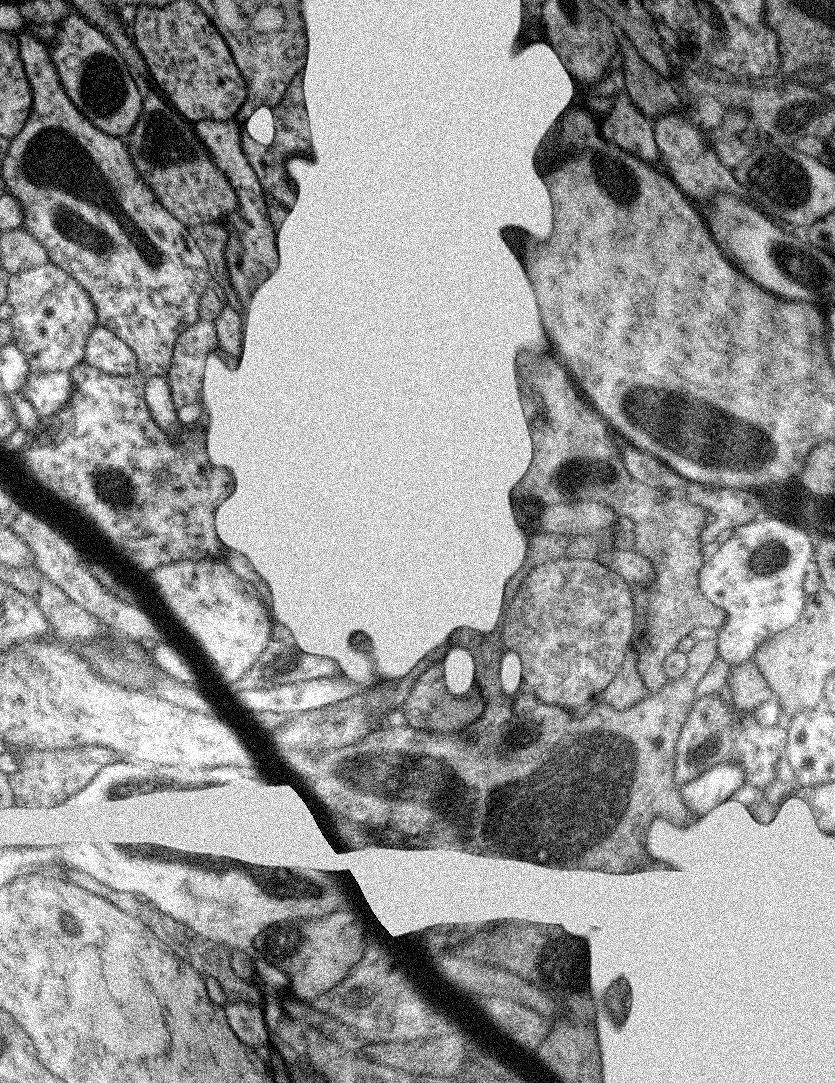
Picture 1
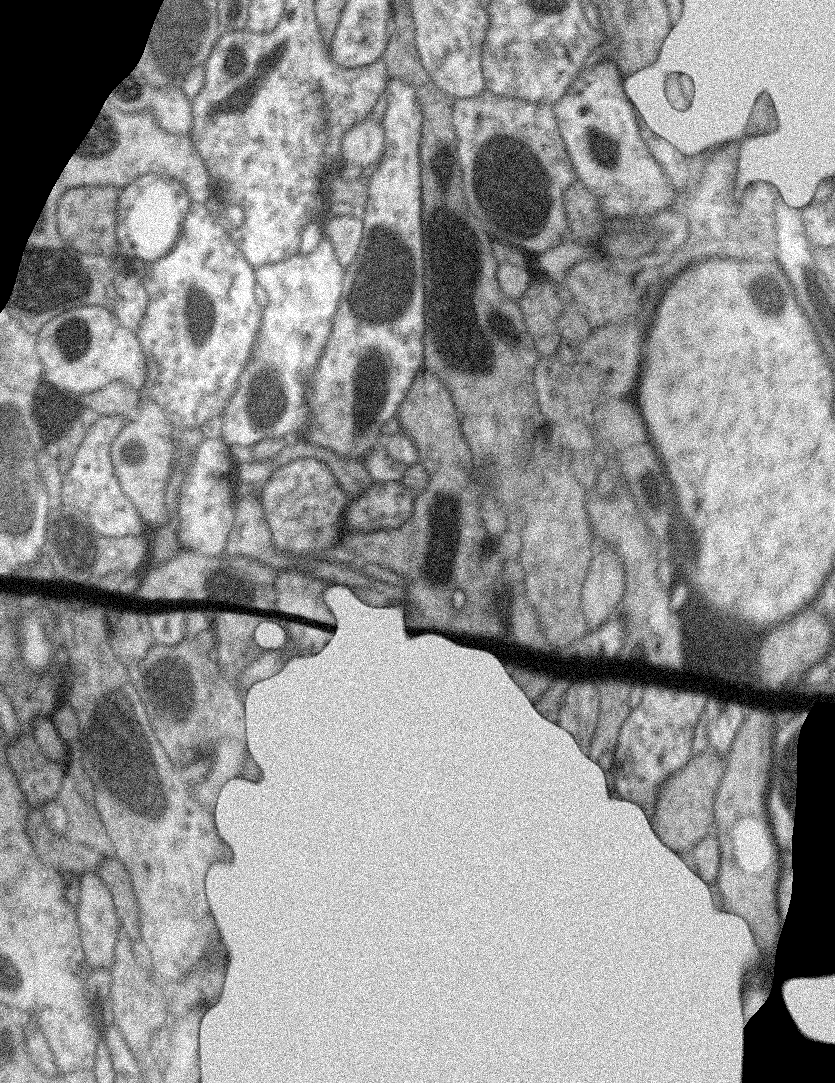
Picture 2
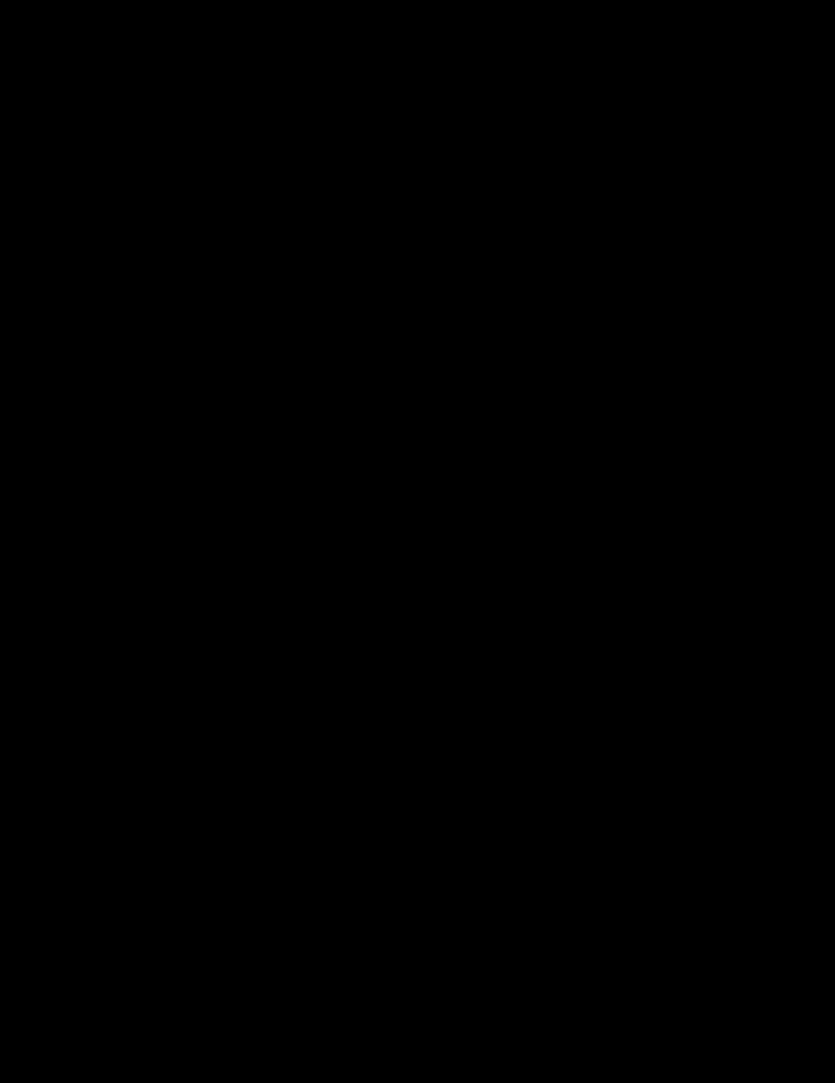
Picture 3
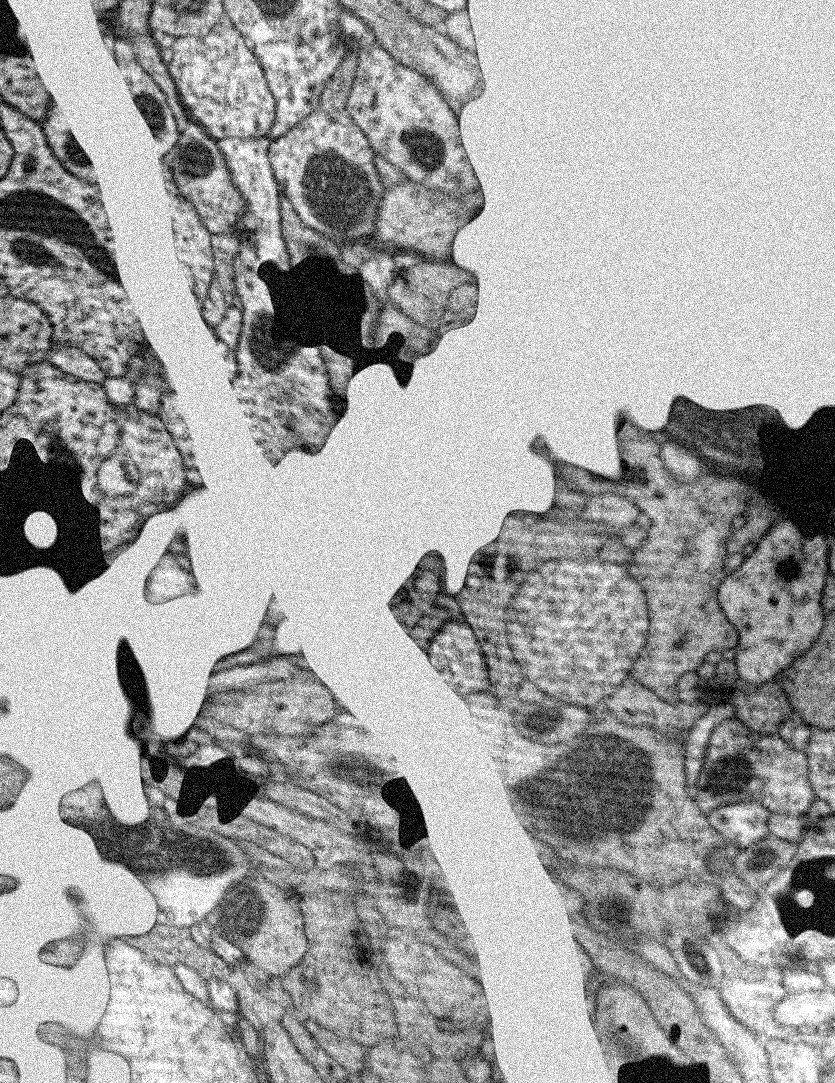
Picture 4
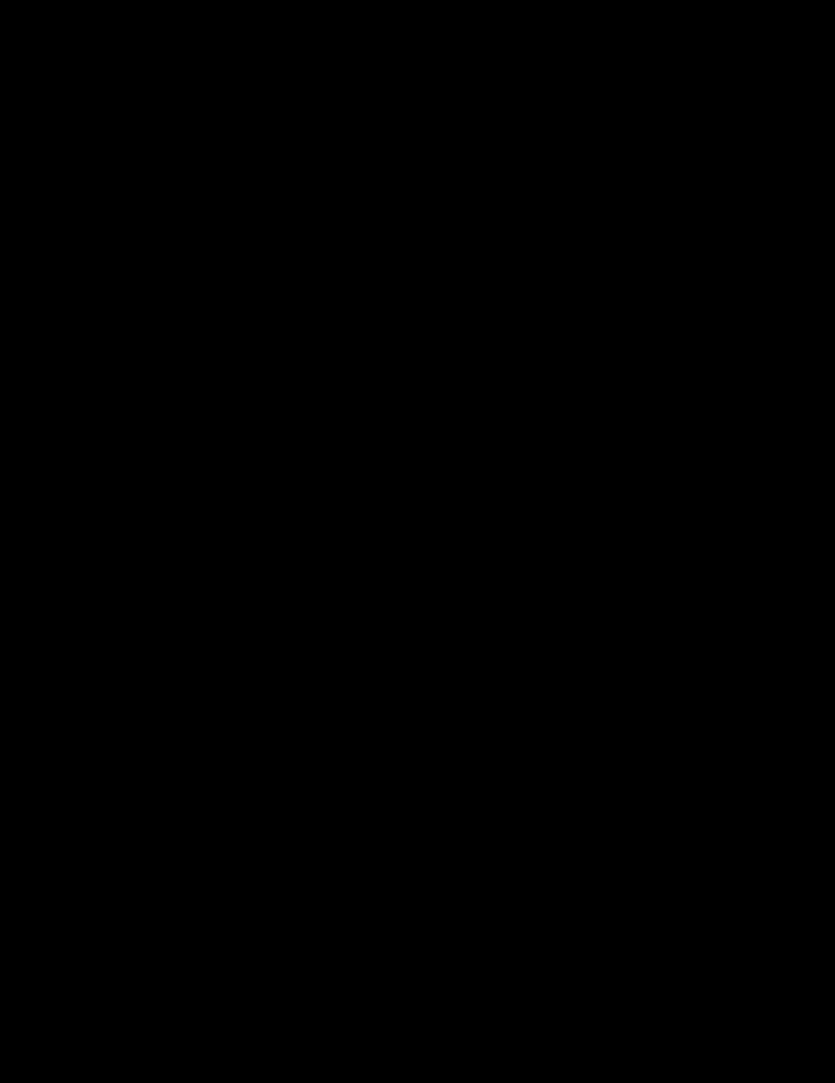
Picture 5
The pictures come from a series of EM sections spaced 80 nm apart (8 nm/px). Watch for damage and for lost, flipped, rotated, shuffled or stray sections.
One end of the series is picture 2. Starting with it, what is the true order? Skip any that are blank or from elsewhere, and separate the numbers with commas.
2, 4, 1

